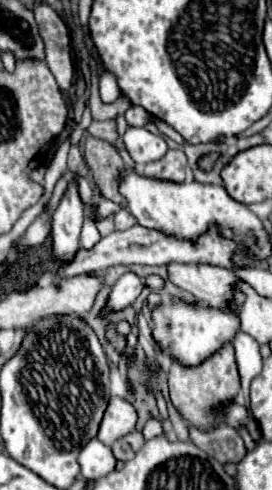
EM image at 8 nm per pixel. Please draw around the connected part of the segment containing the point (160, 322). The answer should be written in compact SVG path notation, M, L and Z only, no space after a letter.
M234 290L234 300L230 302L230 310L222 308L210 308L202 306L202 302L184 302L174 300L170 304L158 304L150 318L152 336L156 340L156 346L166 352L172 360L178 360L182 366L198 366L206 358L210 358L214 352L218 352L226 342L230 342L240 332L240 318L234 314L234 310L242 308L246 296L240 290Z

